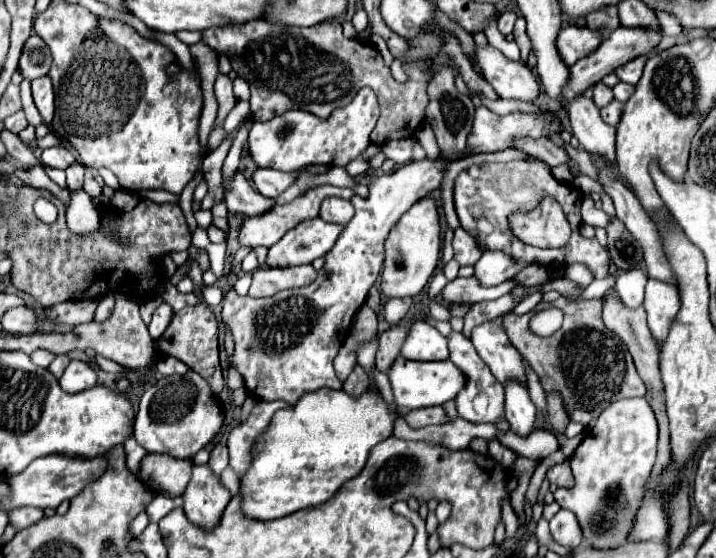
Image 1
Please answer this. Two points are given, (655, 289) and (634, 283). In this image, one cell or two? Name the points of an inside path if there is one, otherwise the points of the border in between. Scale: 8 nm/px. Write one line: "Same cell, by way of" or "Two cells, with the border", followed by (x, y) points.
Two cells, with the border (643, 305), (643, 301), (645, 298), (645, 287), (647, 281), (649, 280), (649, 277)

